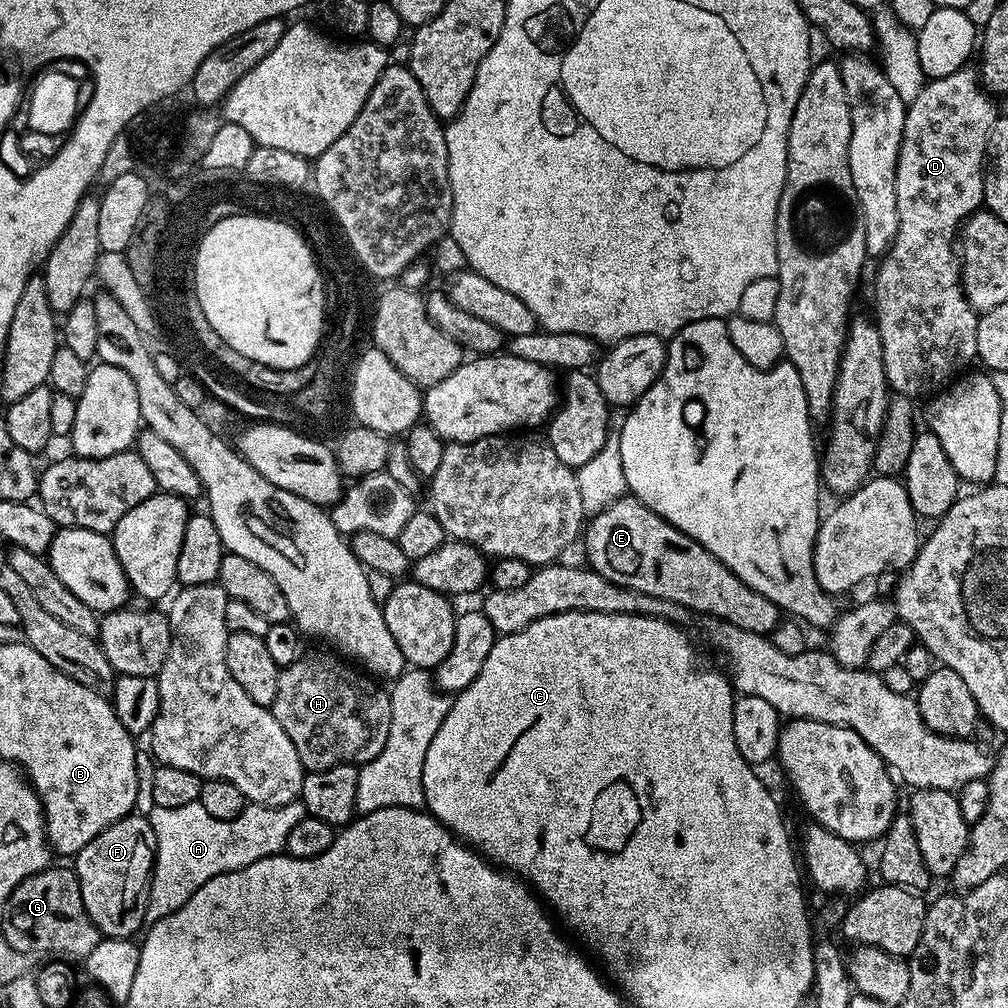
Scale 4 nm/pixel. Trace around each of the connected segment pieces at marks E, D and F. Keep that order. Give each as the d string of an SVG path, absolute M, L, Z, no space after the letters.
M626 494L620 500L616 500L609 508L595 513L587 521L586 527L582 532L582 544L584 540L584 556L587 567L592 571L602 574L602 578L606 578L610 582L614 582L623 588L630 590L638 590L638 594L650 594L650 598L662 598L666 602L674 602L678 606L688 609L689 613L696 614L701 612L701 617L711 618L714 620L725 620L730 622L730 626L738 626L738 630L750 630L750 634L758 634L759 636L771 637L774 626L780 624L782 613L780 607L774 602L770 602L770 598L766 598L766 594L758 594L758 590L750 590L750 586L746 586L746 582L742 582L742 578L735 576L727 566L722 562L718 562L718 558L714 558L714 554L710 554L710 550L706 550L694 538L690 538L686 534L682 534L682 530L678 530L674 526L670 526L670 522L666 522L658 514L654 514L654 510L650 510L642 501L637 500L635 496Z
M965 66L959 68L954 74L946 74L946 78L928 80L921 93L906 104L902 142L898 150L896 181L894 182L894 194L898 194L898 230L894 234L894 242L879 261L879 264L881 264L880 269L876 272L876 285L872 288L872 296L876 299L874 323L882 338L882 362L886 370L888 386L893 393L901 396L917 398L916 396L925 395L924 397L927 397L929 394L936 394L949 382L956 380L968 368L966 366L971 360L977 359L978 313L975 308L970 306L968 299L964 297L962 265L954 245L957 243L958 233L964 221L973 212L981 211L984 202L984 155L986 154L986 142L990 138L990 126L994 126L998 115L995 102L997 103L989 93L984 91L977 69L972 66Z
M137 814L123 816L76 853L74 871L82 890L82 902L101 937L127 940L145 927L144 907L148 901L145 893L155 863L156 839L152 824L147 816Z

